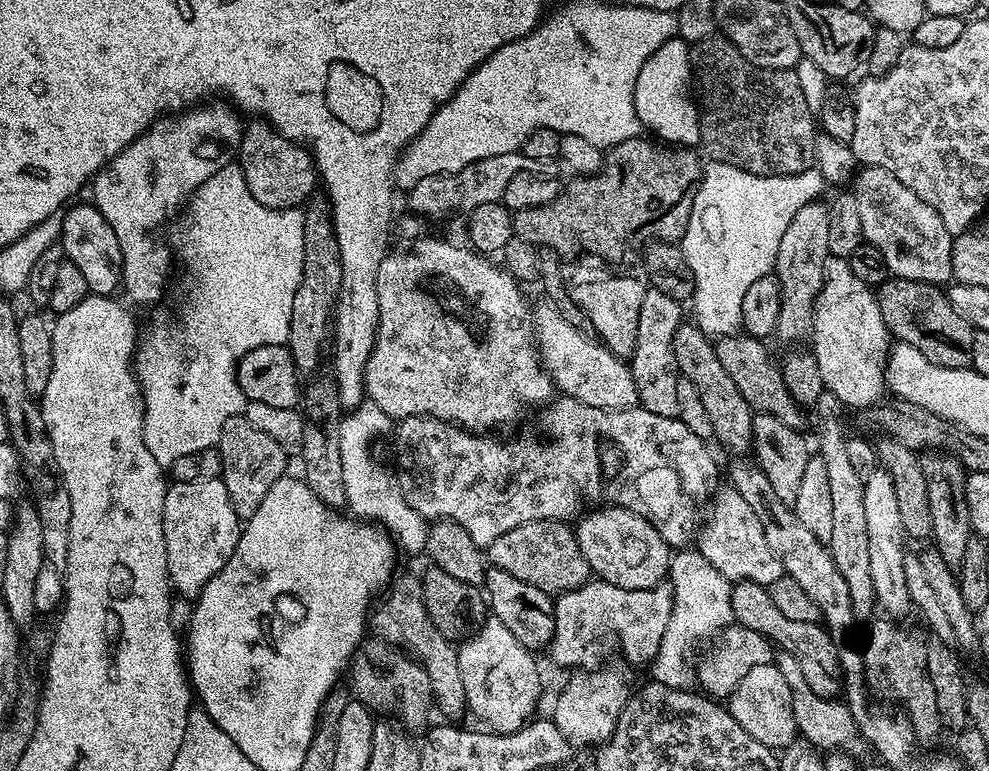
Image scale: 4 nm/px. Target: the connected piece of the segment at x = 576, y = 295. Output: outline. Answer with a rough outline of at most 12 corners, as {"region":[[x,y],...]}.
{"region":[[612,272],[567,285],[600,343],[625,362],[645,281]]}

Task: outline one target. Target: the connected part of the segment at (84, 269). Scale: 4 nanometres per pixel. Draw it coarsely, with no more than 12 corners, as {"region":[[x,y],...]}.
{"region":[[95,204],[64,212],[58,243],[91,295],[124,279],[118,234]]}

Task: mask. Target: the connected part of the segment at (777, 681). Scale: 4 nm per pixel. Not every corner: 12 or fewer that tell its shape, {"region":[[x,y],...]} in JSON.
{"region":[[754,666],[726,707],[762,746],[798,738],[790,682]]}

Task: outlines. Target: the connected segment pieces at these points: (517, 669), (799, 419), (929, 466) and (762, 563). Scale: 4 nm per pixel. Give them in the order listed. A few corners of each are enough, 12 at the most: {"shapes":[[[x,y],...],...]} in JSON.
{"shapes":[[[488,618],[459,645],[467,711],[517,732],[540,700],[533,653]],[[715,341],[718,362],[753,413],[803,429],[796,403],[765,341]],[[920,456],[931,541],[953,570],[973,535],[968,472],[957,456]],[[731,486],[715,493],[698,551],[733,582],[785,575],[758,514]]]}

